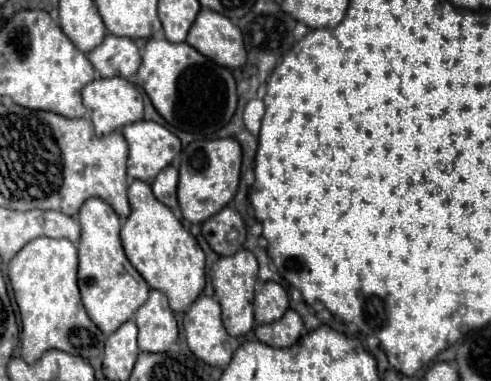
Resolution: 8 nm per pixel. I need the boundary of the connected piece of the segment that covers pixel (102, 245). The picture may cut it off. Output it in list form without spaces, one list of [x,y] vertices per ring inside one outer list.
[[[100,198],[86,200],[80,208],[80,226],[82,236],[78,242],[78,288],[90,320],[102,330],[104,336],[110,336],[146,302],[150,288],[146,280],[132,268],[122,250],[120,218],[110,204]]]

